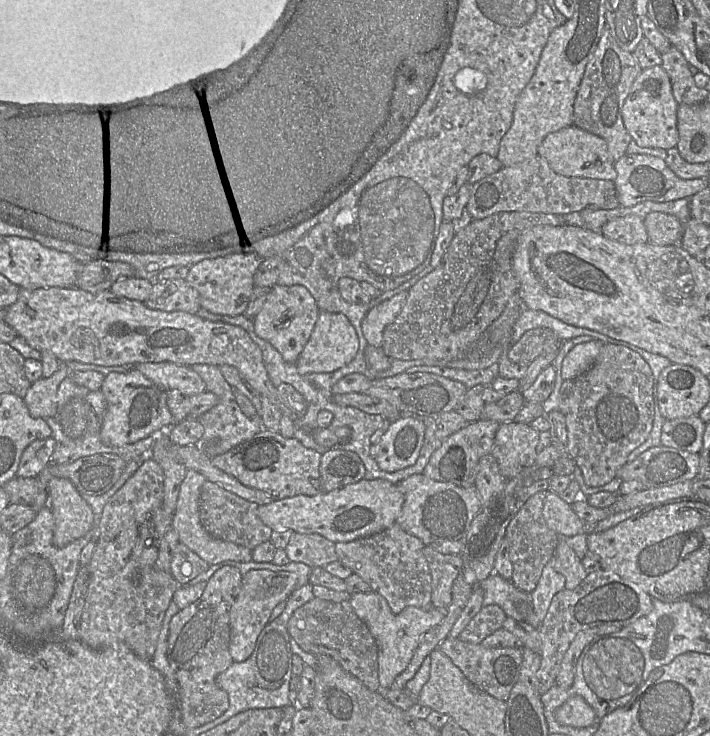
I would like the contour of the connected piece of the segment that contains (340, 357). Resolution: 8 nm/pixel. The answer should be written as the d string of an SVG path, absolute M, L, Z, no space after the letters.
M320 311L314 330L296 362L297 371L300 375L334 372L347 366L358 349L357 332L348 318L341 313Z

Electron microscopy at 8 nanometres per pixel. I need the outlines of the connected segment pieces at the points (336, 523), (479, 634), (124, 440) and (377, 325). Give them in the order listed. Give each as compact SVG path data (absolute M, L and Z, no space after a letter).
M385 479L366 480L349 484L315 496L297 495L269 504L259 505L257 514L262 522L275 530L291 529L302 534L319 534L337 542L350 542L379 533L396 523L405 496L398 487Z
M497 605L482 606L460 633L458 639L463 642L480 644L484 638L502 628L506 618L504 611Z
M133 367L124 372L111 372L104 376L99 391L106 401L100 438L107 445L132 444L149 435L156 435L174 424L166 404L166 390Z
M403 291L372 307L362 321L362 331L369 345L382 347L383 331L400 313L408 291Z

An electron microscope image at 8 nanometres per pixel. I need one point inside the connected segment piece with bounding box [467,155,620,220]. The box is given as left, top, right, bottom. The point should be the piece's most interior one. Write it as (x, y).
(533, 186)

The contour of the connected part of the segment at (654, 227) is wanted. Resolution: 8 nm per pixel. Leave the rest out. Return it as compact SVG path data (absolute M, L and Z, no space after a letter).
M651 212L645 217L644 224L649 238L648 243L658 246L680 244L684 234L684 225L674 215Z

